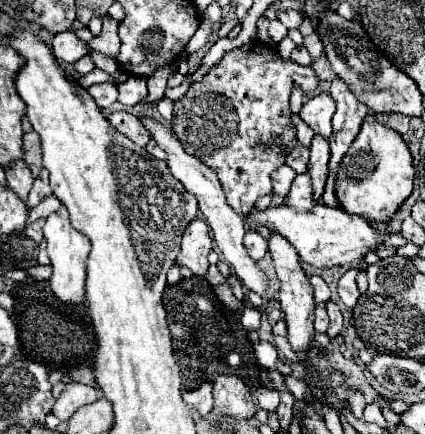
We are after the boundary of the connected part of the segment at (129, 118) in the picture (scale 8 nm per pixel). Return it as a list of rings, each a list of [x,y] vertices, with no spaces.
[[[115,111],[111,117],[109,117],[111,125],[117,127],[121,133],[125,133],[133,143],[145,147],[147,141],[149,141],[149,133],[145,131],[145,127],[141,127],[141,119],[127,113],[127,111]]]

